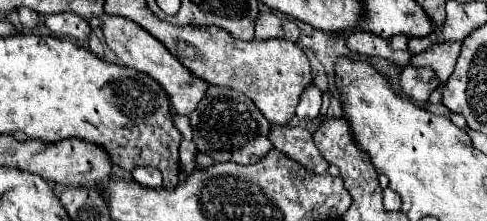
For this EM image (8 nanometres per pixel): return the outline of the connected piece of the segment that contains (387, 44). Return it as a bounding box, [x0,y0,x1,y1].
[347,31,409,65]

